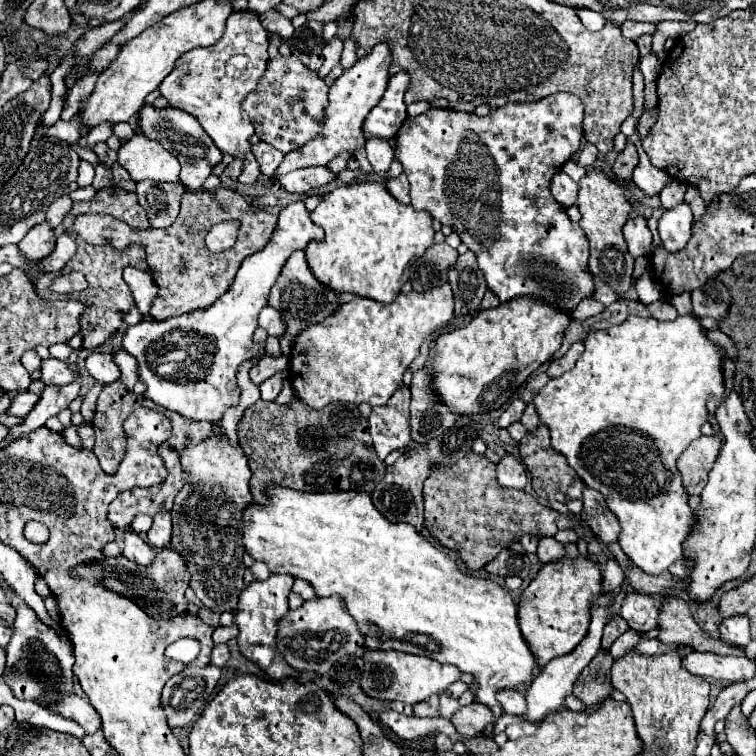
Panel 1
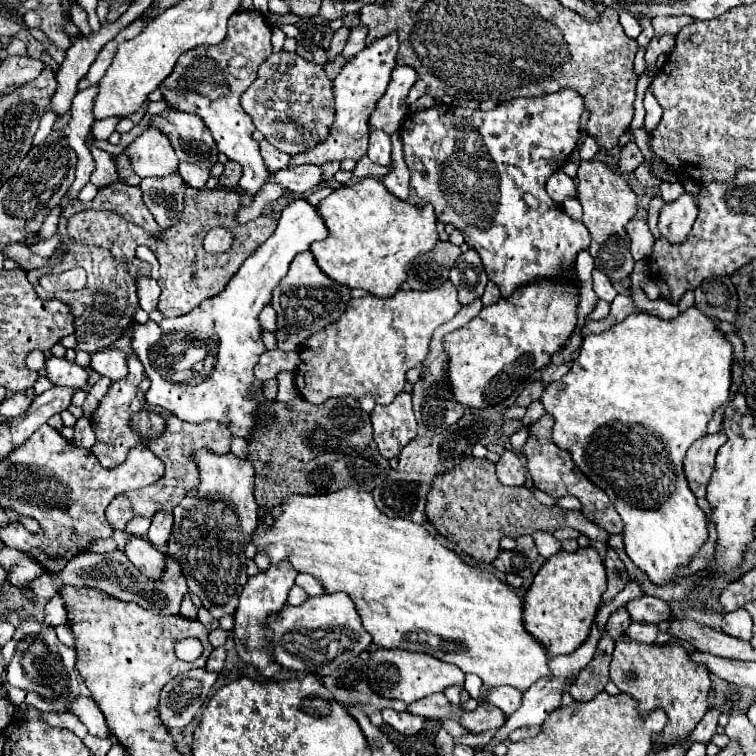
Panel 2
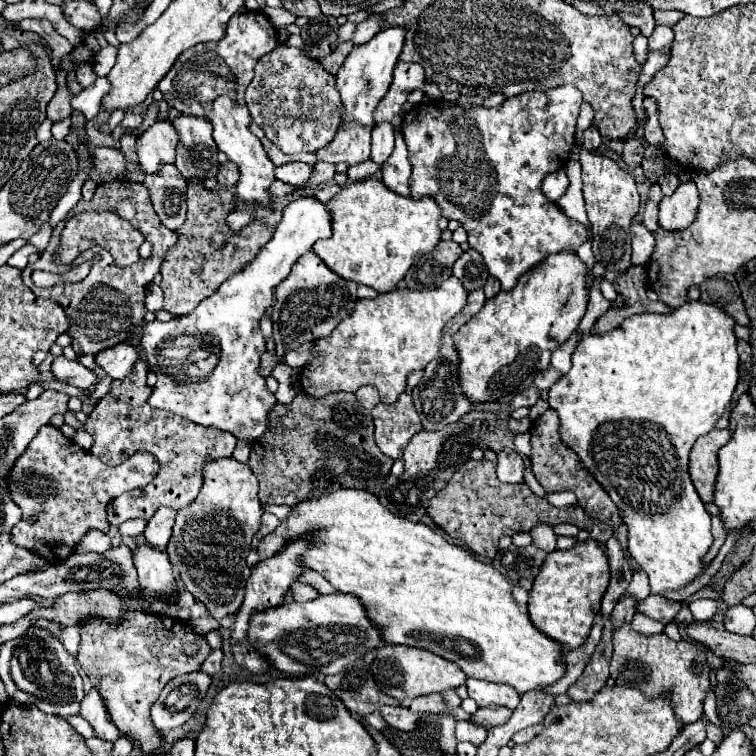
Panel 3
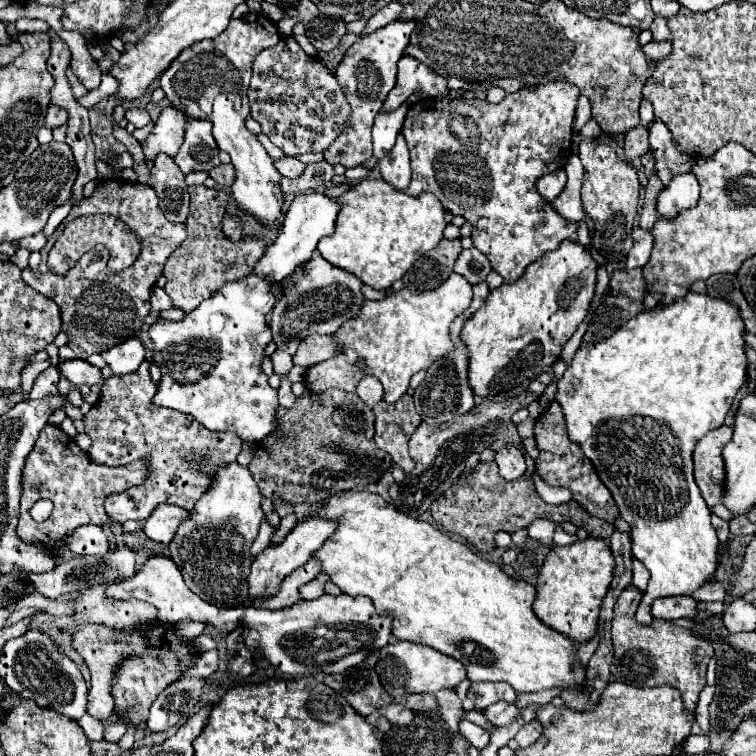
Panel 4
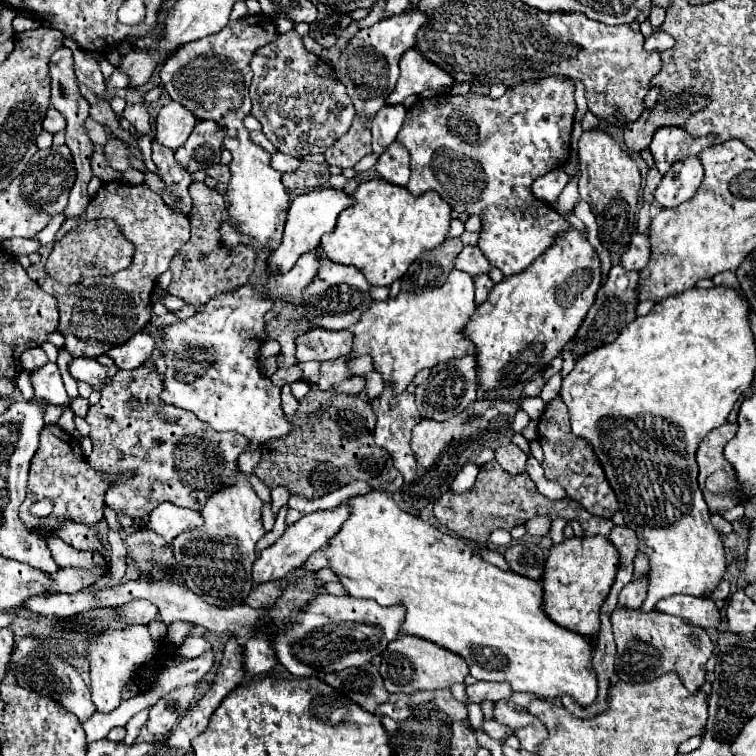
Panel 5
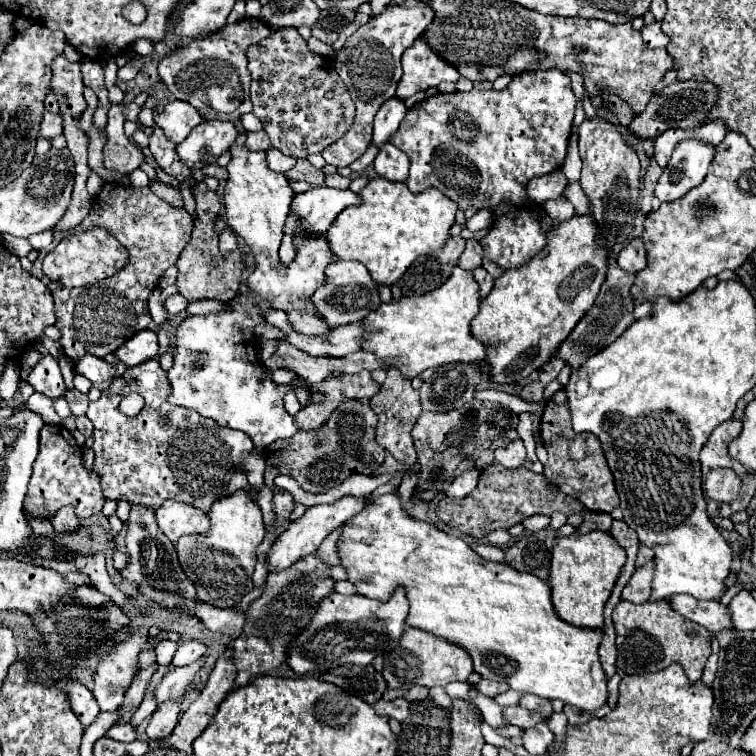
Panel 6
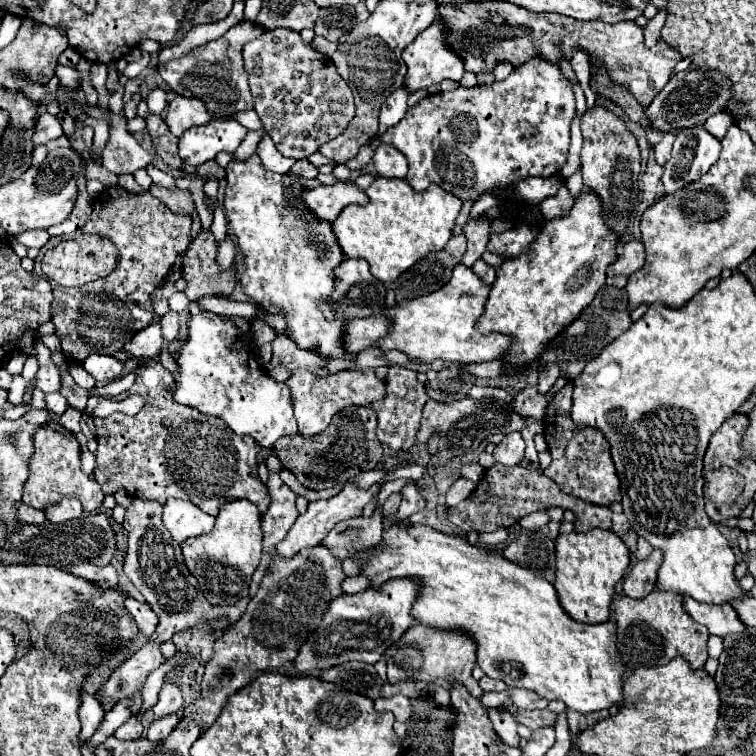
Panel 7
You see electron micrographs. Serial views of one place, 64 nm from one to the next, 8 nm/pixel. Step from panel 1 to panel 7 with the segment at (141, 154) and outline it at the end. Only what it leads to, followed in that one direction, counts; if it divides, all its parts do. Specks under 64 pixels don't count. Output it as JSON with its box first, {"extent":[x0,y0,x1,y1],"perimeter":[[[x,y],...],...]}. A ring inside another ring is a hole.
{"extent":[166,96,212,136],"perimeter":[[[176,96],[170,104],[168,104],[168,114],[166,114],[166,124],[168,130],[174,136],[182,136],[184,130],[188,130],[190,126],[198,126],[198,124],[206,124],[212,120],[212,112],[206,108],[204,100],[198,98],[188,98],[188,96]]]}

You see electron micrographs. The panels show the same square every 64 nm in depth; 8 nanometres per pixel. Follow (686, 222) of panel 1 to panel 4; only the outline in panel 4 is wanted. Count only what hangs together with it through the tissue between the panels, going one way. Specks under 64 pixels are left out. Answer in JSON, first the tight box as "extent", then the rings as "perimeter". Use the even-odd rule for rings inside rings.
{"extent":[656,170,700,218],"perimeter":[[[688,170],[688,172],[672,176],[670,186],[662,188],[658,192],[658,206],[656,208],[664,218],[674,218],[680,210],[696,206],[698,194],[700,194],[698,178],[692,170]]]}

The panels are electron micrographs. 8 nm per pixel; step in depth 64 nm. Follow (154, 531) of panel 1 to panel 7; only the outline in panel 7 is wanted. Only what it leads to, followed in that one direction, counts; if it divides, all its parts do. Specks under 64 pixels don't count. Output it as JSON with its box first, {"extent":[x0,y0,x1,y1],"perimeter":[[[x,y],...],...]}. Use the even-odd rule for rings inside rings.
{"extent":[164,498,216,542],"perimeter":[[[170,498],[164,504],[164,526],[170,530],[176,542],[184,542],[184,538],[208,534],[216,522],[214,516],[202,512],[188,500]]]}

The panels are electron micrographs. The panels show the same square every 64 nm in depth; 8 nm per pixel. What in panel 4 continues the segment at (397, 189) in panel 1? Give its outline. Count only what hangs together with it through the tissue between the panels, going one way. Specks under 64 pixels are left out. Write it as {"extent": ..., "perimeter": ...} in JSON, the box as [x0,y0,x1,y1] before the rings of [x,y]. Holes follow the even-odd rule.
{"extent":[378,136,410,190],"perimeter":[[[402,136],[396,138],[394,148],[378,162],[382,178],[396,190],[406,190],[410,184],[410,156]]]}

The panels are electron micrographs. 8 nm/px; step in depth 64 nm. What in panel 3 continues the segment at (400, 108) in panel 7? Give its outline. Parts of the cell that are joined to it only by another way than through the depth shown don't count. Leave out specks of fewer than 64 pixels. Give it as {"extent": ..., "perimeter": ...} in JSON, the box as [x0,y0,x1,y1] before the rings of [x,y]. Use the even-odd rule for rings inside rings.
{"extent":[372,122,394,164],"perimeter":[[[380,122],[372,130],[372,160],[382,164],[394,150],[394,124]]]}

